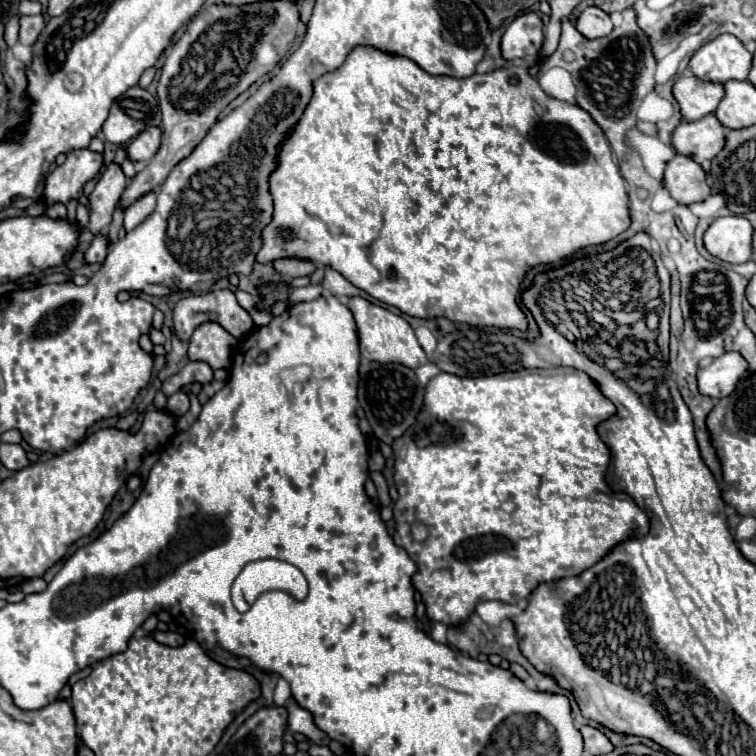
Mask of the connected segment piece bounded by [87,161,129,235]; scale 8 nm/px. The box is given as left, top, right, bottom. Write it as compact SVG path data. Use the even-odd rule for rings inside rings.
M115 161L107 163L103 169L101 179L97 181L93 193L89 195L91 203L91 217L89 217L89 231L97 235L99 231L107 229L111 225L111 215L115 205L119 203L119 197L123 195L123 185L127 185L127 177L121 171L121 165Z

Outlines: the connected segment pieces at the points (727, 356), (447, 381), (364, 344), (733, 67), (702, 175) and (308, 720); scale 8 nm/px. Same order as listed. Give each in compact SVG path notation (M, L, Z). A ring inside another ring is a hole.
M729 351L717 357L709 367L699 369L697 381L699 391L707 397L729 397L735 391L735 385L747 371L747 361L743 361L741 353Z
M573 367L519 369L519 371L511 371L511 373L473 377L473 379L461 379L451 373L439 373L437 377L433 377L427 383L425 409L417 417L417 423L401 439L395 439L391 447L395 453L395 483L397 483L397 491L399 491L399 501L393 505L393 515L395 515L395 523L397 523L393 541L399 547L403 547L417 565L417 573L413 575L413 585L423 597L429 619L441 621L445 625L459 623L473 613L473 609L479 601L487 601L487 599L515 605L521 599L527 599L541 583L581 575L585 569L599 563L615 545L619 545L631 537L645 537L649 533L647 515L643 513L643 509L639 509L639 505L633 501L633 497L629 497L627 493L621 493L621 491L613 491L607 483L607 467L609 467L611 451L607 449L607 445L603 443L599 433L595 433L595 429L599 427L599 421L607 421L607 417L611 417L611 413L615 413L615 405L611 405L611 401L607 401L607 397L603 397L603 393L599 393L599 385L595 385L595 381L591 381L591 377L587 377L587 373L573 369ZM509 499L517 505L517 509L513 513L505 513L501 509L503 501L509 501ZM413 519L417 519L419 523L429 527L431 535L427 541L413 543L411 537L399 535L399 533L409 535L409 523Z
M359 297L349 299L349 309L355 315L359 341L361 341L359 343L361 345L361 355L365 359L379 361L379 363L403 363L409 369L417 369L419 365L429 363L423 347L417 341L415 331L411 329L411 325L403 317L399 317L399 315L387 311L385 307L375 305L375 303L367 301L367 299L359 299Z
M719 35L707 41L689 61L689 71L705 81L727 83L729 79L745 81L751 69L753 53L735 37Z
M675 155L667 163L663 183L669 189L671 197L683 205L705 201L711 195L707 173L695 159L685 155Z
M289 699L285 703L285 707L289 711L289 729L291 731L303 733L315 745L329 745L331 739L327 737L327 733L323 733L321 729L317 729L317 725L313 723L313 717L311 717L311 713L307 709L299 707L295 703L295 699Z

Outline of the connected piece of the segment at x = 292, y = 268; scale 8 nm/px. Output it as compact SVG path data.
M285 257L283 261L273 263L279 275L285 277L301 277L301 275L311 275L315 271L313 261L299 261L297 257Z

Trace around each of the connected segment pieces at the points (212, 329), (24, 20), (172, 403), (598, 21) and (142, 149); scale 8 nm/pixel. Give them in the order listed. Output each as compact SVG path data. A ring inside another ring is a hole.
M203 323L195 329L191 343L189 343L189 359L203 361L213 371L229 367L233 355L233 337L225 333L225 329L217 323Z
M21 15L21 31L19 31L19 41L21 43L35 43L39 37L39 23L43 23L41 15L35 17L23 17Z
M175 393L175 395L171 395L169 401L167 401L167 409L169 409L171 413L175 413L177 417L181 417L183 413L189 411L189 397L187 397L185 393Z
M587 7L577 21L577 29L587 39L599 39L599 37L607 37L611 33L613 23L611 23L609 15L605 11L601 11L599 7Z
M147 127L143 133L139 133L129 145L127 145L127 159L135 161L149 161L151 157L155 157L155 153L159 151L159 141L161 141L161 127Z

